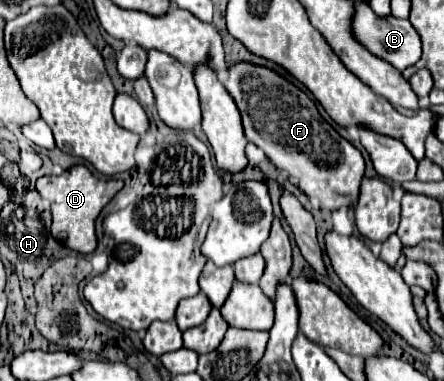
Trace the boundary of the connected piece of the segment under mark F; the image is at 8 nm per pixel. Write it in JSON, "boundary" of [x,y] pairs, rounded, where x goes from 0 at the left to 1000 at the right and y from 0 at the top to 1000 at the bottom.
{"boundary":[[[534,160],[502,192],[502,223],[525,249],[547,307],[552,360],[588,386],[624,444],[669,465],[678,496],[732,549],[786,543],[809,512],[818,470],[818,407],[750,328],[723,307],[714,265],[606,176]]]}

